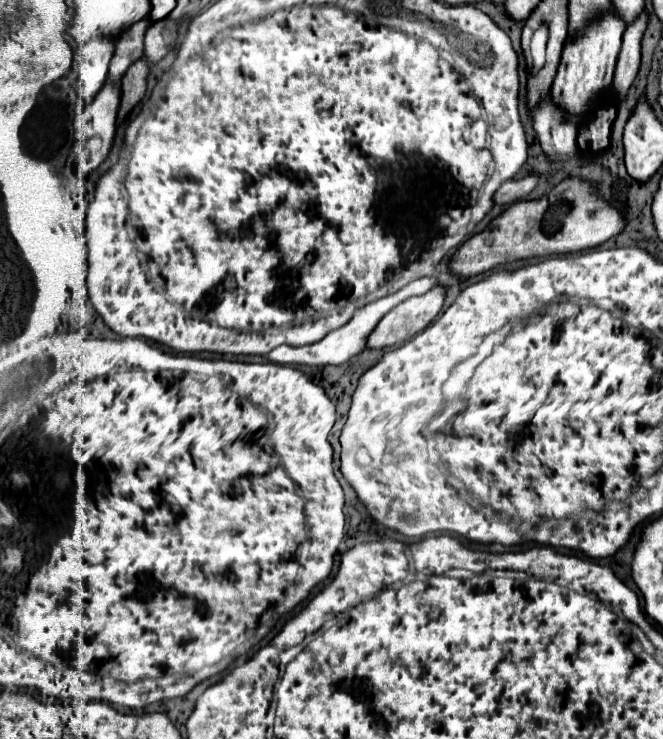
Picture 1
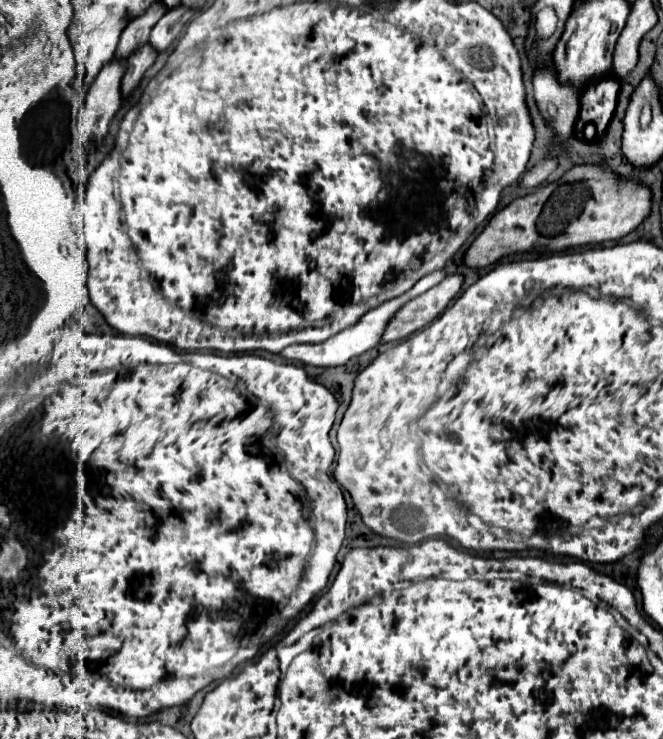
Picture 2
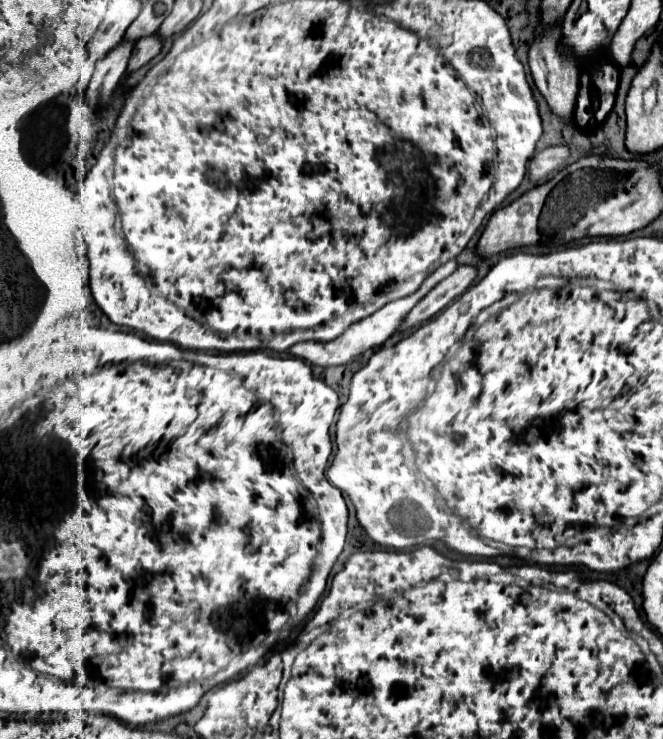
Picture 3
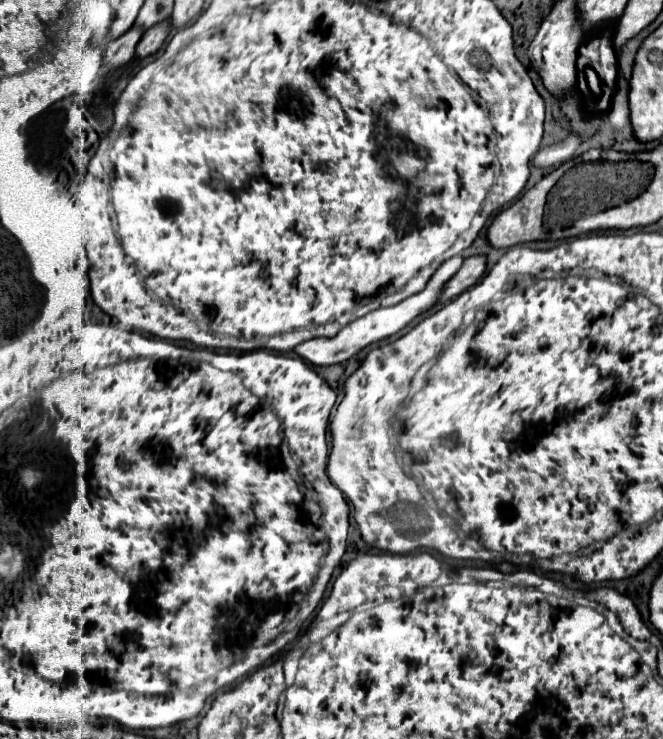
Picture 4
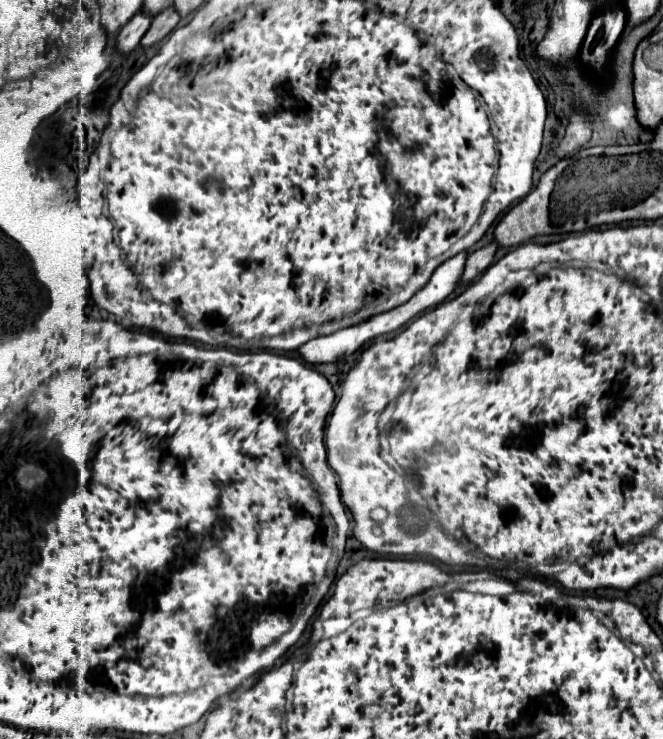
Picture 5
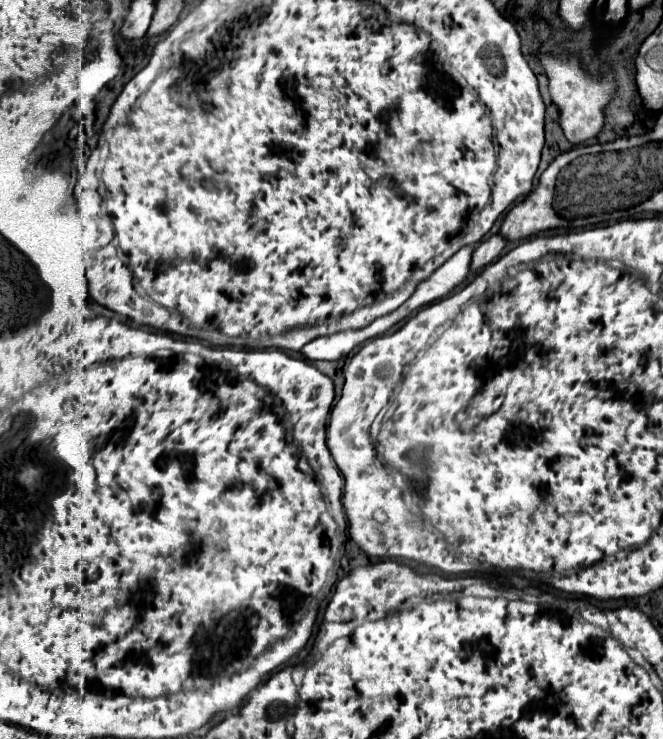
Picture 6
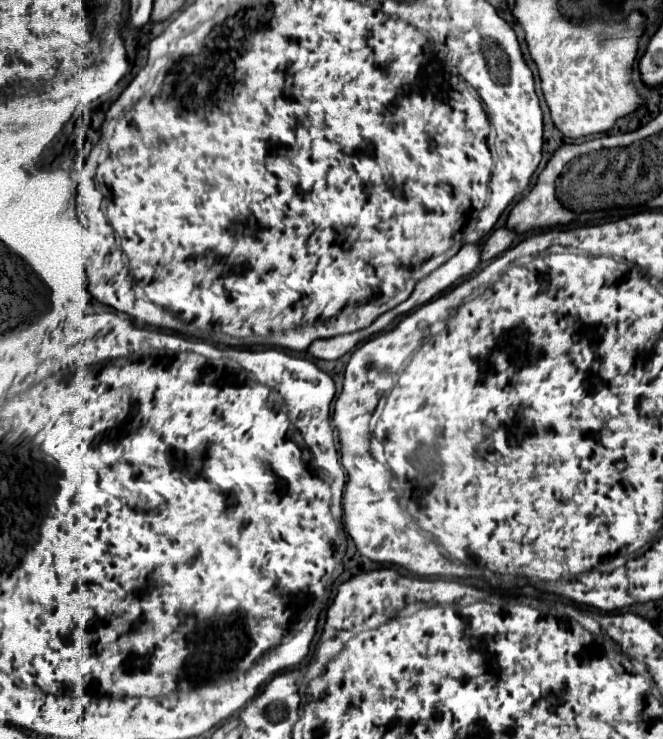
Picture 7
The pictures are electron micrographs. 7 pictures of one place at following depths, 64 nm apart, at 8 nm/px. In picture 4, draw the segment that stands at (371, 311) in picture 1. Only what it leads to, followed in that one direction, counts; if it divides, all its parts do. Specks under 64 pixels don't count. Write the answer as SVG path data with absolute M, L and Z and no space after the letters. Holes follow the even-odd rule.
M454 256L452 260L446 260L446 262L434 272L434 276L428 280L426 288L424 288L422 292L418 292L416 296L408 296L408 298L402 300L400 304L374 310L374 312L370 312L370 314L366 314L366 316L362 316L362 318L358 318L358 320L354 320L354 322L348 324L342 332L338 332L334 338L328 338L328 340L324 340L324 338L312 338L312 340L300 342L300 344L294 348L294 352L296 352L302 360L306 360L306 362L310 362L310 364L314 364L314 366L332 366L332 364L342 364L342 362L350 360L352 356L356 356L356 354L358 354L360 350L364 350L366 346L378 344L378 342L386 340L388 336L400 332L404 326L408 326L424 308L428 308L428 304L432 304L432 300L436 300L436 296L440 294L440 288L460 270L462 260L464 260L462 256Z

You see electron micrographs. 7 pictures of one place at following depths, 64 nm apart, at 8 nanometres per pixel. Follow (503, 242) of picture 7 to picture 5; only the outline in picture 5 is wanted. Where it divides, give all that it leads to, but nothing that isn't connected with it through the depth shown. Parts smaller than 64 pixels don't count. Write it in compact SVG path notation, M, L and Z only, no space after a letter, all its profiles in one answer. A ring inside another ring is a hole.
M492 242L492 244L488 244L488 246L484 246L484 248L480 248L480 250L472 252L472 254L468 254L466 266L464 266L464 274L462 274L462 278L460 278L460 284L470 284L470 282L474 282L474 280L490 266L490 262L492 262L496 250L498 250L498 244Z

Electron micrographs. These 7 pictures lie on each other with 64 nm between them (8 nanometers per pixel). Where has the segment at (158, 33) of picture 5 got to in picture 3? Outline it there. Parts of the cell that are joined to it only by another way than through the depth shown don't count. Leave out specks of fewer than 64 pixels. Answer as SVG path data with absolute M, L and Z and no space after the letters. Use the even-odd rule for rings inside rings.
M156 34L150 36L150 38L138 40L134 44L134 50L132 50L132 56L130 56L130 62L128 62L128 74L146 66L160 52L160 48L162 48L162 44L160 44L160 38Z

